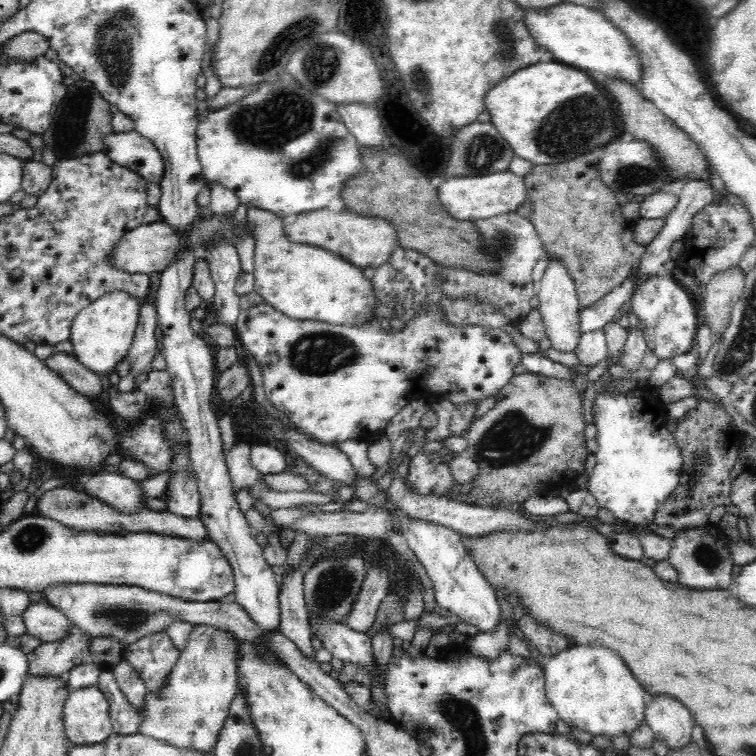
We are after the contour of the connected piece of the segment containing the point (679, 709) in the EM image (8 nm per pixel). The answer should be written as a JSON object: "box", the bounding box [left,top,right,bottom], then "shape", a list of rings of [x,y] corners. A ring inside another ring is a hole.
{"box":[645,696,692,750],"shape":[[[645,696],[645,720],[668,750],[686,748],[692,738],[692,720],[686,706],[672,696]]]}

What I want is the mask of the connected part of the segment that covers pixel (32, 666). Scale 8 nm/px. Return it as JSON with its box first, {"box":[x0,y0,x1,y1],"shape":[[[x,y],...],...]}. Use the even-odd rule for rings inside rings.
{"box":[26,626,91,676],"shape":[[[76,626],[72,627],[70,634],[64,640],[41,643],[32,652],[26,654],[28,659],[28,676],[30,675],[58,675],[66,676],[72,668],[81,662],[87,661],[90,652],[91,639]]]}

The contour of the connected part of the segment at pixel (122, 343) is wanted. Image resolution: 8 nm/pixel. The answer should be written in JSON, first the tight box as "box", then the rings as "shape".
{"box":[69,291,139,378],"shape":[[[112,291],[104,293],[83,308],[72,320],[69,341],[74,345],[74,358],[107,378],[129,351],[139,322],[139,301],[128,292]]]}

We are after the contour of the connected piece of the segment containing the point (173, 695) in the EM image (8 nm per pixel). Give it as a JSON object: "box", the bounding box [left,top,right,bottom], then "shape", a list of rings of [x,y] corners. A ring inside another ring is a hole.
{"box":[139,625,240,752],"shape":[[[212,625],[194,626],[184,650],[168,674],[168,684],[164,684],[159,692],[146,692],[139,733],[178,748],[210,752],[223,727],[229,704],[237,693],[238,644],[240,641],[233,632]]]}

